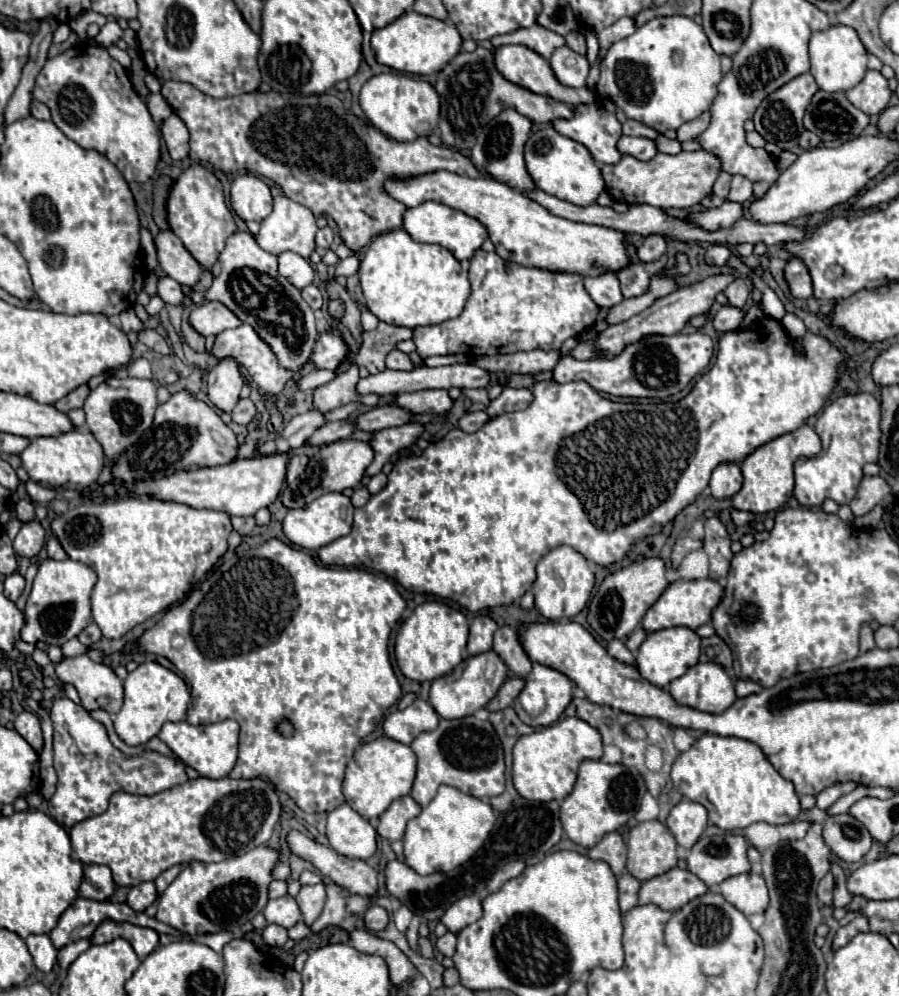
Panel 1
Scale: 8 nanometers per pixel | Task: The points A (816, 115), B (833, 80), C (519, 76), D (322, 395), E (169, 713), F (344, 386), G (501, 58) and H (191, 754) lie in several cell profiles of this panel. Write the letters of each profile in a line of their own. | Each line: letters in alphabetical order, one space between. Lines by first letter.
A
B
C G
D F
E
H

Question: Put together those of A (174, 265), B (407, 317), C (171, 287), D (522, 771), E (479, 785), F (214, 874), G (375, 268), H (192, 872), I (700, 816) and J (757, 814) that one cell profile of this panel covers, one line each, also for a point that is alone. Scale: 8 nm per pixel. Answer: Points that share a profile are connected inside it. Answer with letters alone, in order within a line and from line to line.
A
B G
C
D
E
F H
I
J

